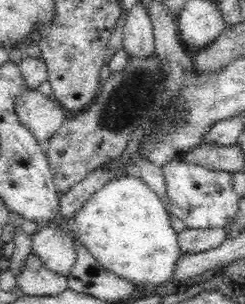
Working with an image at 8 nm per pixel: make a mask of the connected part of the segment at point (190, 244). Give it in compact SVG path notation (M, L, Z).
M205 228L183 230L177 234L177 243L181 254L201 253L208 249L217 247L224 241L226 236L225 228Z

